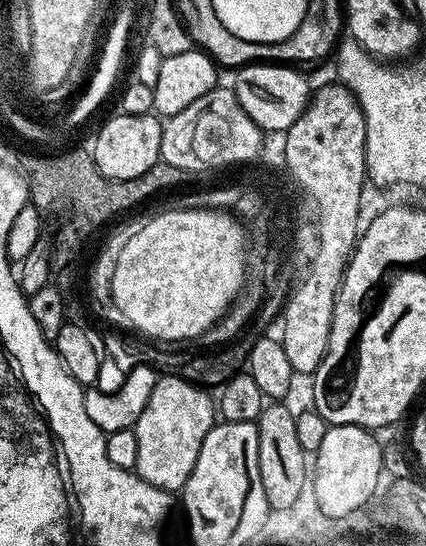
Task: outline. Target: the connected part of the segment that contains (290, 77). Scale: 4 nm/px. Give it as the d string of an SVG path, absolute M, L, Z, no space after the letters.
M252 64L237 70L238 79L233 82L232 88L243 107L243 111L252 121L259 125L263 132L280 131L287 132L290 125L303 113L312 96L312 88L308 83L307 76L294 70L294 67L281 64Z

